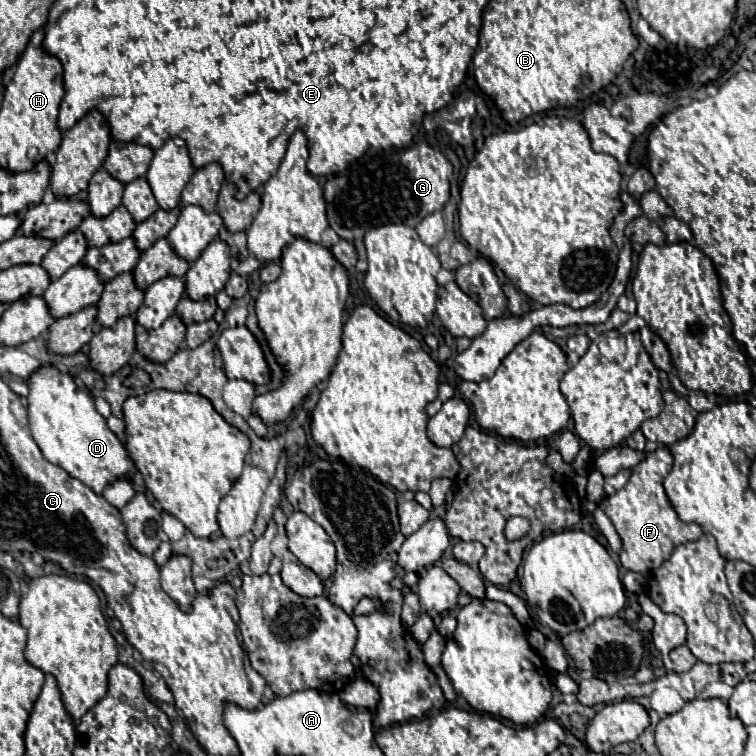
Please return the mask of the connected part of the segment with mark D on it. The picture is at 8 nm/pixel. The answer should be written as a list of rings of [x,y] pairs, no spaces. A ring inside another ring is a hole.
[[[47,364],[29,376],[27,386],[29,428],[43,456],[51,464],[61,466],[71,478],[81,480],[97,494],[101,494],[103,488],[119,476],[133,474],[133,462],[125,446],[109,430],[107,420],[95,410],[95,402],[89,390],[77,388],[73,376]]]

